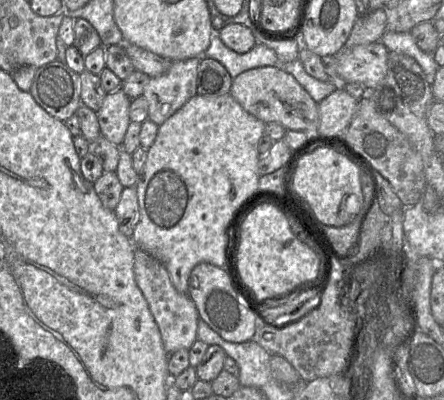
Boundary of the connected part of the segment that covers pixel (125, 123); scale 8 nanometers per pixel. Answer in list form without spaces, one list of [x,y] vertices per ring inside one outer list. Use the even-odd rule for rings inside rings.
[[[119,88],[107,93],[101,108],[96,111],[100,134],[116,146],[121,146],[131,122],[129,117],[131,99]]]

